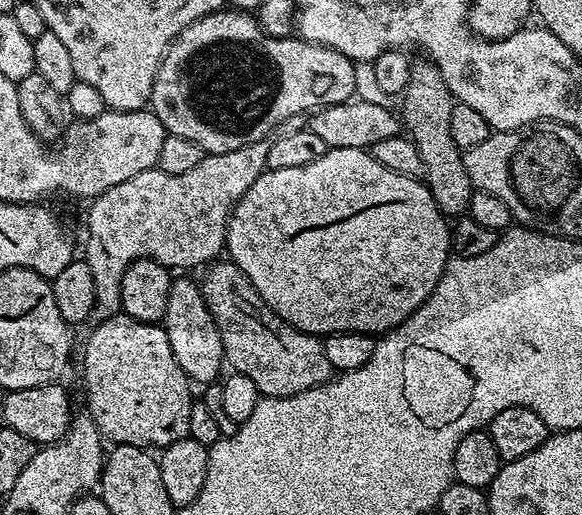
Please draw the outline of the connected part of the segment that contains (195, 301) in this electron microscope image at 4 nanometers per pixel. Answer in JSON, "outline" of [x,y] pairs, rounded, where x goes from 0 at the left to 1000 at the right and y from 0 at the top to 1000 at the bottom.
{"outline":[[[306,538],[294,546],[278,631],[289,649],[302,703],[309,705],[309,715],[332,744],[357,746],[380,732],[387,705],[383,660],[371,641],[369,619],[349,583],[347,561],[338,546]]]}

